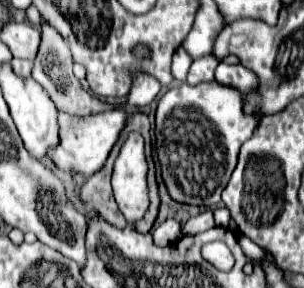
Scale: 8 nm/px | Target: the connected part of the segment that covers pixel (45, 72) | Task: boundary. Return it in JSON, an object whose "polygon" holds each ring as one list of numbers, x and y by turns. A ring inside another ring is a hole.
{"polygon":[[42,23,40,35,42,35,42,41,40,41,40,47,38,47,38,55,34,59,32,77,48,91,48,95,56,103,56,107,60,111,66,111,66,113,72,113,72,115,92,115,92,113,114,109,114,105,102,103,98,97,94,97,94,95,90,95,88,91,82,89,80,81,72,73,74,59,72,59,72,53,70,53,66,39,62,39,62,35,48,23]]}

